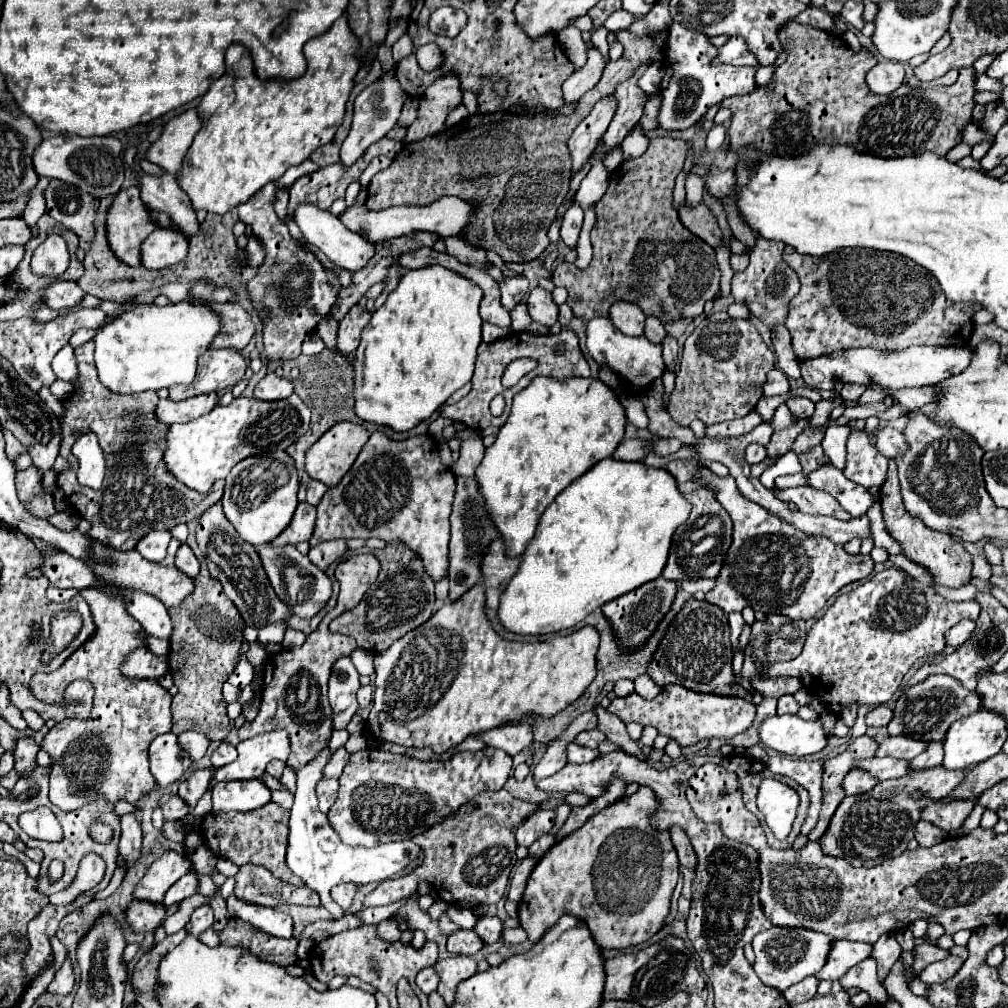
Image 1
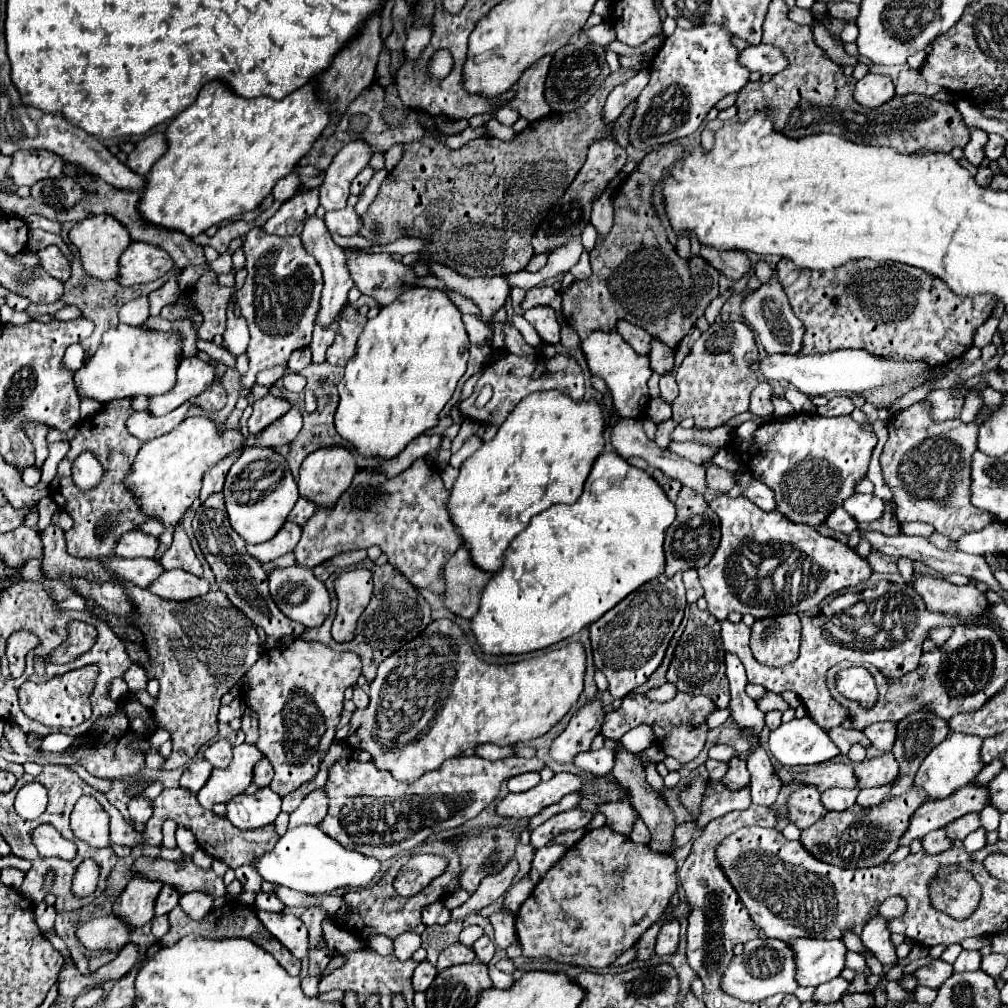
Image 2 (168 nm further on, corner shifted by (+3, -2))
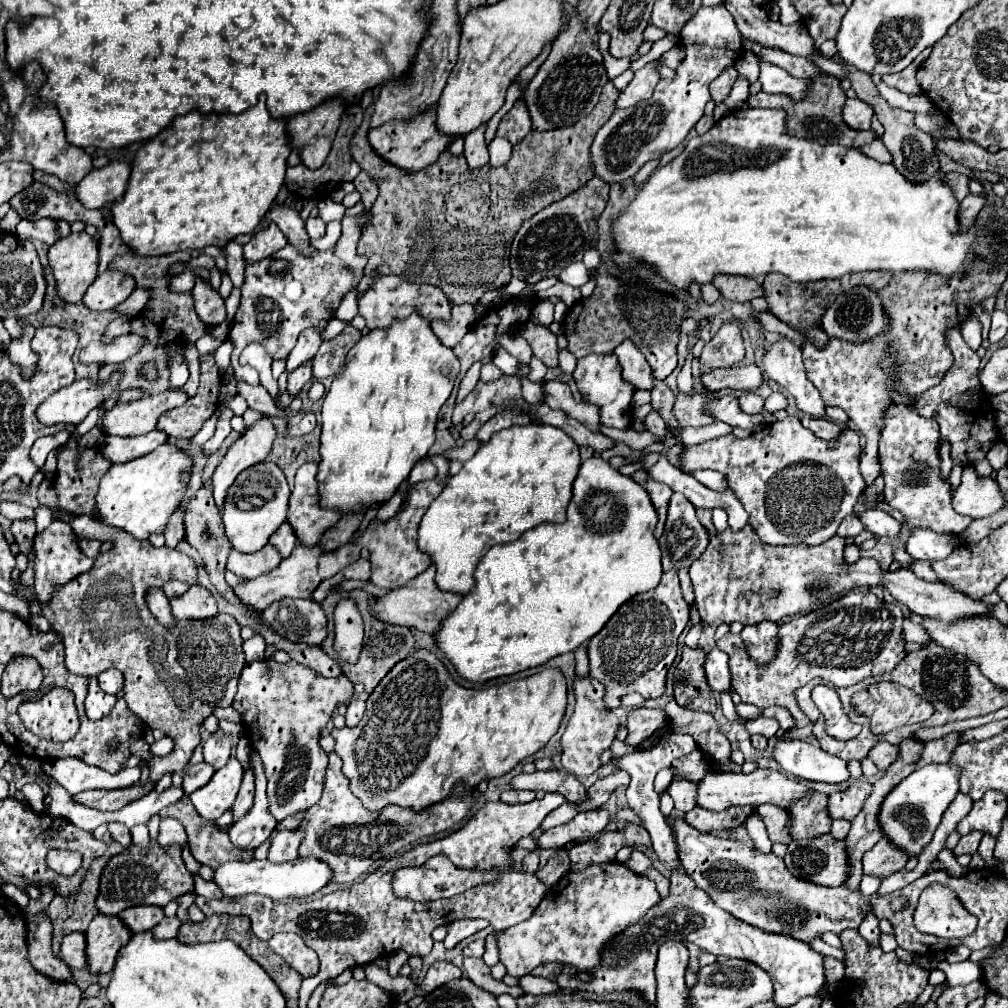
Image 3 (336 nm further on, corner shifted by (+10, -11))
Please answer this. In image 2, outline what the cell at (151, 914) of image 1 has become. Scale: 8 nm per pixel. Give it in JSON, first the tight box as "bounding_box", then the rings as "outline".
{"bounding_box":[77,915,131,953],"outline":[[[117,915],[91,919],[77,929],[77,937],[83,947],[91,951],[109,949],[113,953],[119,953],[121,947],[129,943],[131,933],[131,927],[127,927],[127,923],[123,923],[123,919],[119,919]]]}

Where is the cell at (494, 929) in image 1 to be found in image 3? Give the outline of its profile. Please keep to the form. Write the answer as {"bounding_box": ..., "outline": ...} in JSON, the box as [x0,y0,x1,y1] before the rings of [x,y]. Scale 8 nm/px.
{"bounding_box":[464,958,522,998],"outline":[[[464,958],[464,970],[466,970],[466,976],[480,988],[492,992],[494,996],[500,996],[500,994],[512,994],[514,998],[522,996],[522,988],[510,988],[506,986],[504,982],[496,982],[492,976],[490,976],[490,968],[484,964],[482,958]]]}

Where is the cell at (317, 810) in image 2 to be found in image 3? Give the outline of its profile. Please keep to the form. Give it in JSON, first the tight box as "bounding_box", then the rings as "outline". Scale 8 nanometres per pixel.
{"bounding_box":[268,830,302,864],"outline":[[[282,830],[272,838],[270,850],[268,850],[268,860],[274,864],[284,864],[292,862],[298,858],[298,846],[302,842],[300,832],[296,830]]]}

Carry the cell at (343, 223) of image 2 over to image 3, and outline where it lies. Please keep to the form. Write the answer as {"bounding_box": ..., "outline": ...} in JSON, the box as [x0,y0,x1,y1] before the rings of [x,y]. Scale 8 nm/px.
{"bounding_box":[304,218,324,240],"outline":[[[308,218],[304,222],[304,228],[306,228],[310,240],[318,240],[318,238],[324,236],[324,222],[322,222],[322,218]]]}

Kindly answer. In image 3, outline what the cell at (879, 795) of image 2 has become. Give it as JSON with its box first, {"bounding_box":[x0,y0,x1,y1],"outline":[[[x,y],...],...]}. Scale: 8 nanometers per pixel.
{"bounding_box":[830,820,850,840],"outline":[[[834,820],[830,834],[832,834],[834,840],[844,840],[848,830],[850,830],[850,822],[848,820]]]}

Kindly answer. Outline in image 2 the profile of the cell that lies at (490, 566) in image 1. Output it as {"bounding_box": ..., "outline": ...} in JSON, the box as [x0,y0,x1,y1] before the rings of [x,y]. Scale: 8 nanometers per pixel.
{"bounding_box":[445,547,491,619],"outline":[[[459,547],[445,565],[445,579],[445,605],[453,613],[471,619],[479,611],[479,599],[485,583],[491,579],[491,573],[475,567],[469,551],[465,547]]]}

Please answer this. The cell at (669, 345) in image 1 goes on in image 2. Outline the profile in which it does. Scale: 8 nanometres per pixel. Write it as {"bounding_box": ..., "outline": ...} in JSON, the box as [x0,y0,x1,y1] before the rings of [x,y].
{"bounding_box":[659,371,677,403],"outline":[[[669,371],[667,375],[661,375],[659,387],[661,387],[661,397],[671,403],[675,399],[675,395],[677,395],[677,381],[675,381],[673,371]]]}

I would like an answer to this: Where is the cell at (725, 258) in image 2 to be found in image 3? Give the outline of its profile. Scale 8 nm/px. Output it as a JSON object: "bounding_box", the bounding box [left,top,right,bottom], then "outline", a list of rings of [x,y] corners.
{"bounding_box":[714,276,766,302],"outline":[[[716,276],[714,286],[722,292],[724,298],[732,302],[750,302],[752,298],[766,296],[764,288],[754,280],[754,278],[744,278],[744,276]]]}

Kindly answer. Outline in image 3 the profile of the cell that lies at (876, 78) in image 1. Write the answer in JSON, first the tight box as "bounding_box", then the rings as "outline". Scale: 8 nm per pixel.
{"bounding_box":[844,98,872,130],"outline":[[[854,98],[854,100],[846,100],[844,104],[844,124],[848,124],[850,128],[858,128],[858,130],[870,130],[870,122],[872,122],[872,108],[868,104],[864,104],[862,100]]]}

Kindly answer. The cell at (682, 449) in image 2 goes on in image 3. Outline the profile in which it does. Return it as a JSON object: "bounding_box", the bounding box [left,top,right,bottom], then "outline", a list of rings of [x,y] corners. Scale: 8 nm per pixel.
{"bounding_box":[682,418,866,546],"outline":[[[798,418],[764,424],[748,438],[738,440],[728,434],[704,444],[688,446],[682,464],[688,470],[710,468],[724,474],[730,490],[750,514],[748,524],[772,546],[822,544],[832,538],[866,488],[858,470],[860,442],[852,430],[844,430],[838,440],[818,440]]]}

